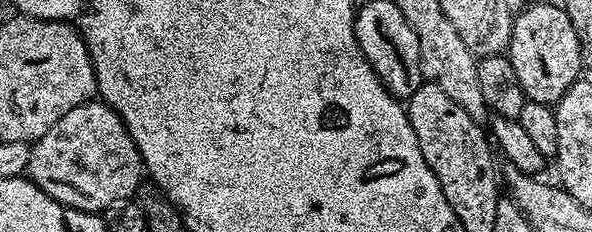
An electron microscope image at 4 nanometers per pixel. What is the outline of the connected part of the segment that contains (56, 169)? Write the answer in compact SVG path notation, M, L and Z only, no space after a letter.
M101 101L76 105L72 113L64 113L64 117L31 146L26 171L37 187L63 207L95 213L127 202L144 181L138 147L120 116Z

